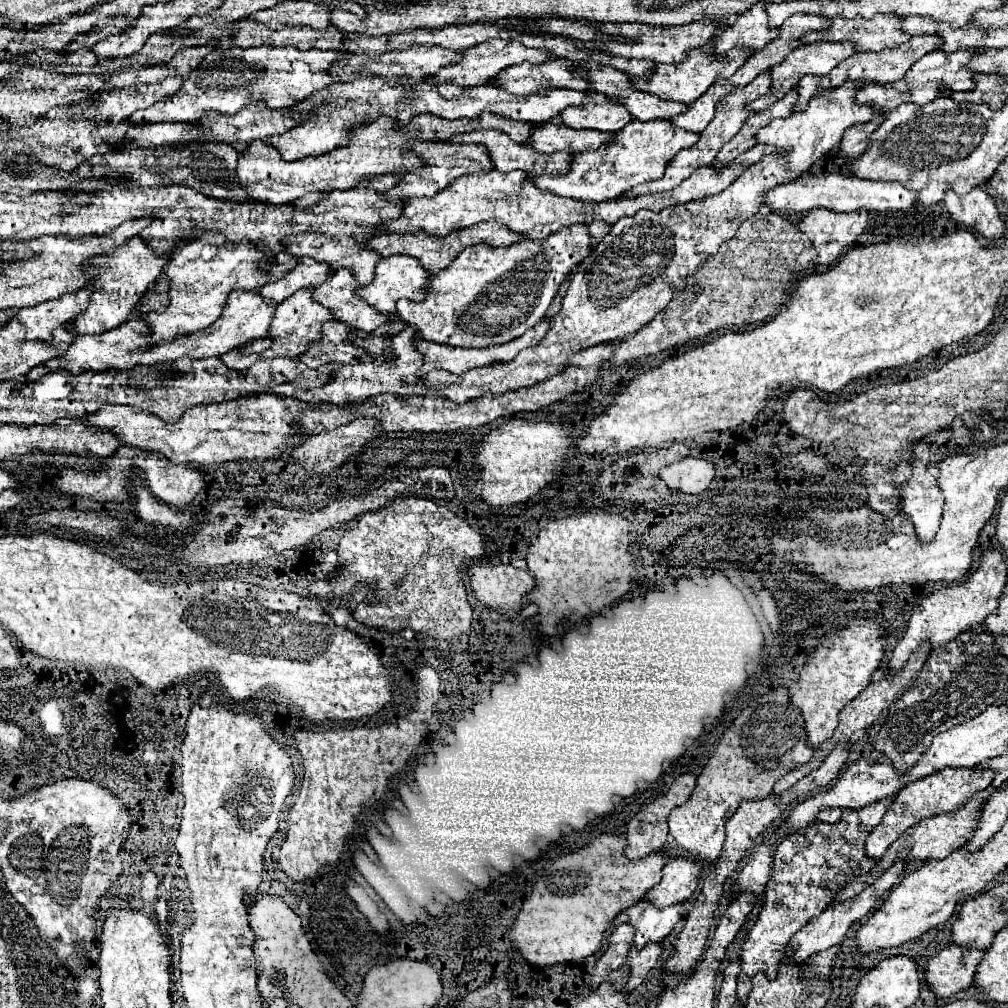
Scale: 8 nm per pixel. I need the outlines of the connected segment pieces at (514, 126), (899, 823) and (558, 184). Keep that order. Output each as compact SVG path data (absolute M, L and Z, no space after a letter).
M502 118L502 124L500 124L500 130L510 134L514 140L518 140L520 144L528 144L528 132L534 128L534 126L544 126L542 122L514 122L514 120L508 120L508 118Z
M948 768L948 770L938 770L936 774L922 778L920 782L910 782L908 786L904 786L904 790L900 790L900 794L896 796L894 804L890 806L890 810L886 812L882 822L866 838L866 854L870 854L870 858L874 858L874 860L880 860L882 854L888 850L888 846L894 840L898 840L902 836L902 832L906 832L910 826L918 824L920 820L924 820L928 816L952 812L952 810L960 808L968 800L968 796L988 788L992 784L992 780L994 780L994 772L988 768L986 770Z
M632 120L628 126L624 126L622 130L616 132L616 142L614 144L604 144L594 152L584 152L584 154L576 154L574 162L572 162L572 170L566 176L532 176L532 180L536 182L536 186L540 186L542 190L552 190L554 194L560 196L570 196L576 200L588 200L588 202L604 202L604 200L612 200L618 198L620 194L624 194L626 190L642 184L642 182L650 182L650 180L658 180L664 176L664 170L668 166L668 162L684 148L692 148L698 142L700 134L698 132L688 132L684 128L674 126L670 120L648 120L648 122L640 122L640 120Z

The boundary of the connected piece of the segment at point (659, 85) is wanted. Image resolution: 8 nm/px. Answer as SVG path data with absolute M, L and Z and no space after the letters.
M692 50L692 54L688 54L688 58L682 64L658 64L650 80L642 80L642 78L632 78L632 80L634 80L634 86L642 92L654 94L662 100L692 104L712 86L712 82L716 82L718 78L732 76L744 64L744 60L752 54L754 54L752 50L732 50L728 58L712 58L712 54L706 54L704 50Z

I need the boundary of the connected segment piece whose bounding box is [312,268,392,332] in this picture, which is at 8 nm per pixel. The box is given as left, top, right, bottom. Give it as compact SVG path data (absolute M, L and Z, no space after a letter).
M340 268L332 274L332 278L328 278L328 282L322 282L312 290L312 298L324 308L332 310L336 320L366 332L390 322L390 314L372 310L362 298L356 296L356 286L356 278L350 274L350 270Z

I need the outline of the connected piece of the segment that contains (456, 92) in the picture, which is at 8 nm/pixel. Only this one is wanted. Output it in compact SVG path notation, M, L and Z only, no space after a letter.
M442 82L442 84L436 84L436 86L438 86L438 92L442 94L442 98L446 98L446 100L460 98L460 94L464 94L464 90L466 90L462 86L456 86L456 84L450 84L450 82Z

